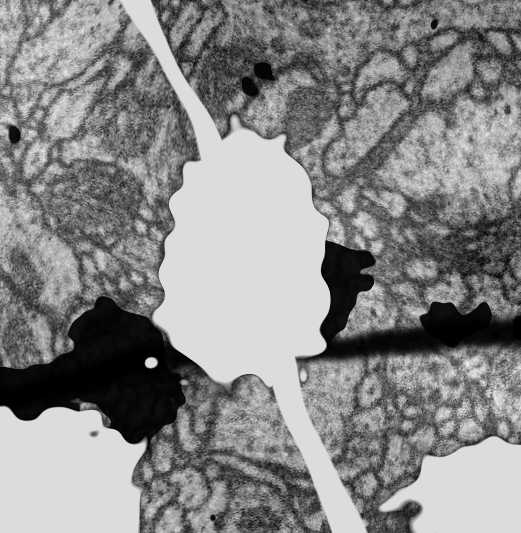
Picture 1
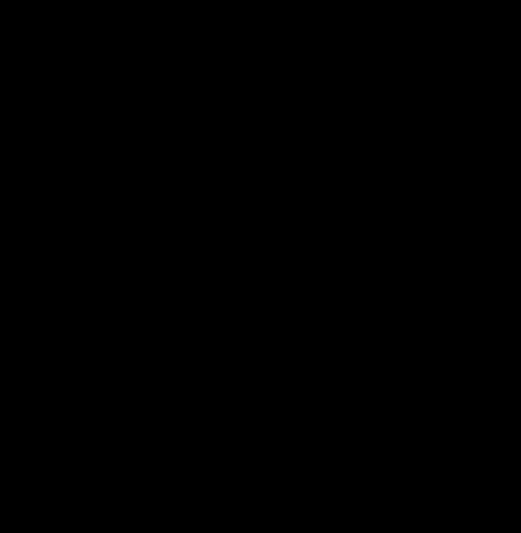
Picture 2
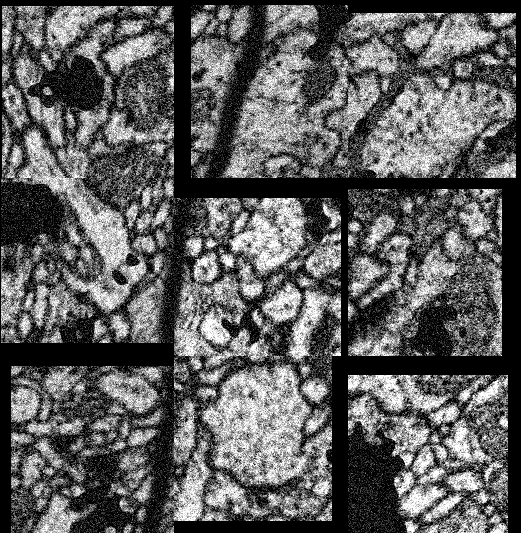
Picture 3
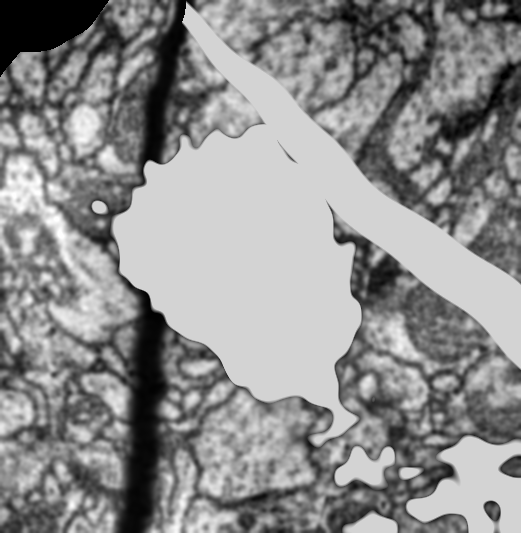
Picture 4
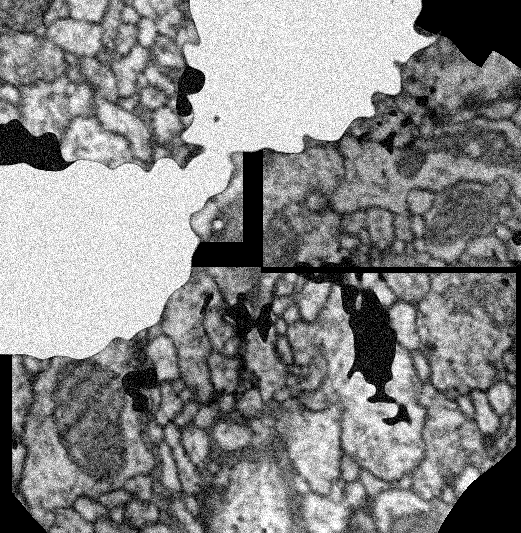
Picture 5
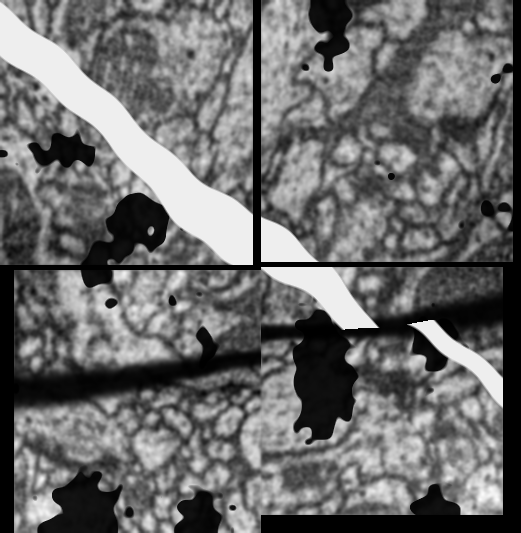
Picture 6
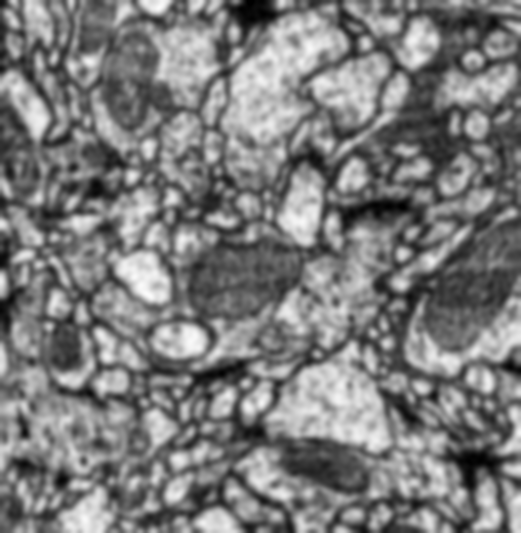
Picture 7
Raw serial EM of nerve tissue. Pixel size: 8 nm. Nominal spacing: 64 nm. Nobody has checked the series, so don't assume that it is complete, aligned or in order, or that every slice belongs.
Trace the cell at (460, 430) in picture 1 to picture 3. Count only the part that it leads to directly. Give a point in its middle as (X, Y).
(466, 481)

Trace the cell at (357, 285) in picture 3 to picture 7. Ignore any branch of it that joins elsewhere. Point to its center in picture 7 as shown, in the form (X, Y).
(441, 230)

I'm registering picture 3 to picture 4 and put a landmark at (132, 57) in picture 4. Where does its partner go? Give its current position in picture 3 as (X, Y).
(150, 23)

